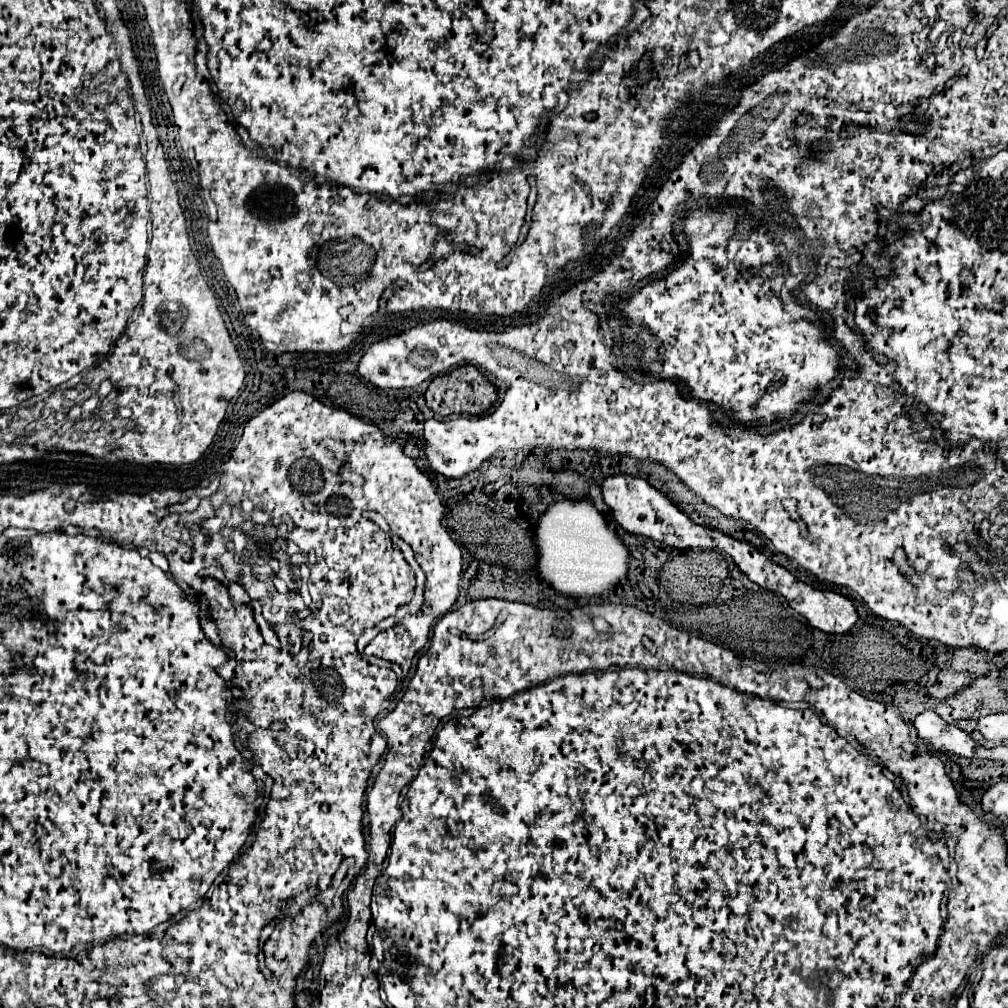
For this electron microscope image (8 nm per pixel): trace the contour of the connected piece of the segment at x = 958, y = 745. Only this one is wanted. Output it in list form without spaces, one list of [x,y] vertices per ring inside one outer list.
[[[923,711],[915,719],[915,729],[923,741],[927,741],[933,749],[945,749],[965,758],[986,759],[989,749],[973,741],[959,727],[943,721],[935,711]]]

